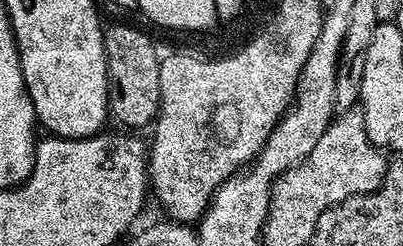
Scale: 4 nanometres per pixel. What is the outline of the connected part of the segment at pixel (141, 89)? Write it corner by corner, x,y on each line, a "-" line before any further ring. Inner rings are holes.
134,25
105,26
102,34
108,71
110,117
130,131
142,131
157,118
160,103
160,52
154,41

